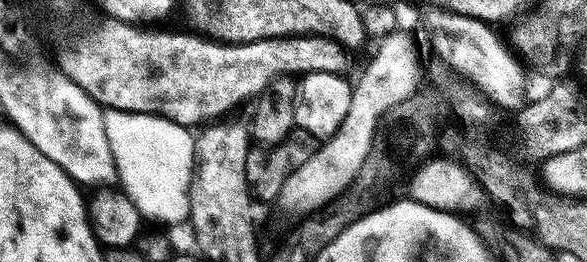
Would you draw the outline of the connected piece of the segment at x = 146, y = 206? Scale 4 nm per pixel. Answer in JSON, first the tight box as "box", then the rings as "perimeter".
{"box":[105,110,195,226],"perimeter":[[[110,110],[105,113],[105,117],[108,142],[118,167],[120,186],[125,195],[147,221],[148,219],[159,220],[163,226],[187,223],[190,218],[190,183],[194,177],[195,133],[189,128],[181,128],[171,120],[139,112]]]}

